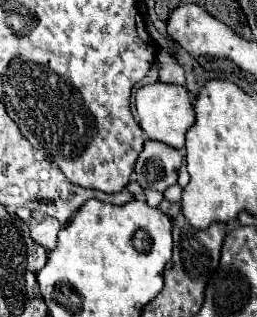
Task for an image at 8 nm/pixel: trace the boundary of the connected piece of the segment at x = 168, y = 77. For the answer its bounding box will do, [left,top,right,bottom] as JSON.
[159,53,185,85]

